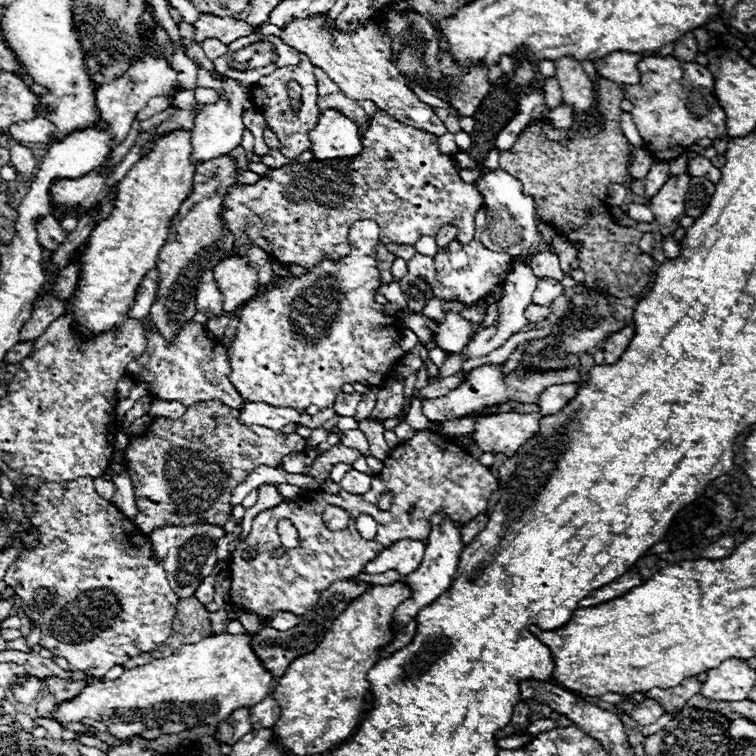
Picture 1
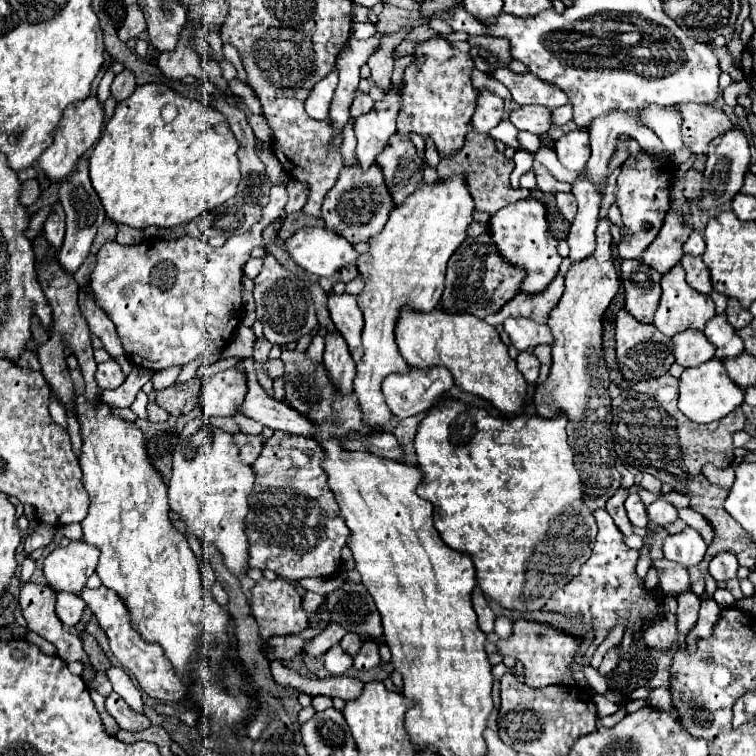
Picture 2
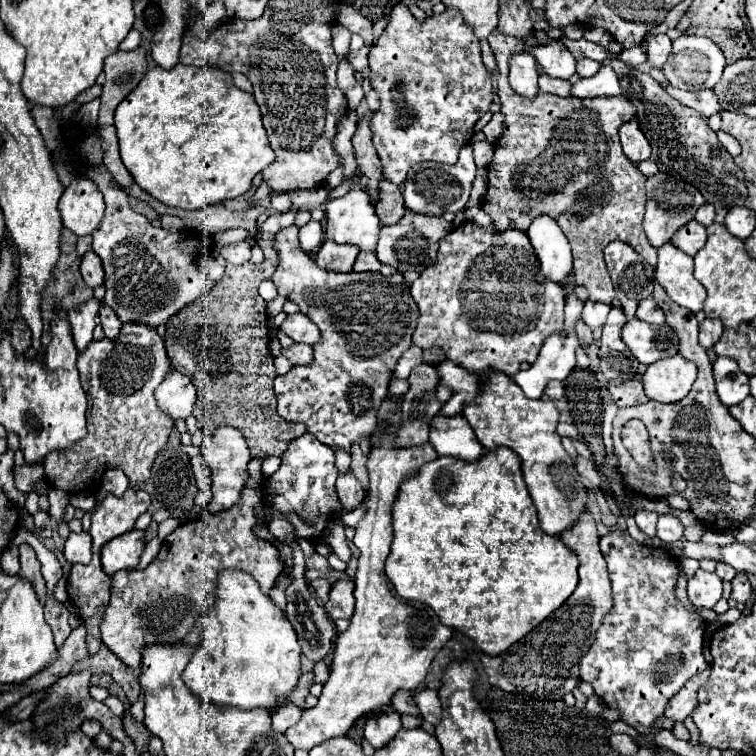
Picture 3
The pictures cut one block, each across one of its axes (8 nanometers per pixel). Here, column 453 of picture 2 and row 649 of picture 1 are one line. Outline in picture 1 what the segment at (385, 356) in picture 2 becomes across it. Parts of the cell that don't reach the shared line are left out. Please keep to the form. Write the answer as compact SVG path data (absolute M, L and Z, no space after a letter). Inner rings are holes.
M228 632L214 634L210 638L200 640L198 644L180 646L168 658L160 658L150 664L126 670L118 680L108 680L108 682L90 680L88 686L82 690L82 694L78 694L78 698L56 706L56 716L60 722L80 722L84 718L100 720L108 726L108 732L116 738L138 736L140 732L150 728L160 728L166 722L184 722L190 726L218 724L226 720L234 710L254 706L272 694L274 676L262 666L262 662L254 654L250 646L252 636L254 634L250 632L238 636L232 636Z

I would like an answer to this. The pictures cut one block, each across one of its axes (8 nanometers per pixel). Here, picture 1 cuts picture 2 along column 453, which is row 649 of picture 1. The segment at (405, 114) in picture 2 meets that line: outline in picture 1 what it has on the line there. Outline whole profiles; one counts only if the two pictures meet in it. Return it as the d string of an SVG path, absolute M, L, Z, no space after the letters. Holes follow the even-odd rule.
M78 478L74 482L62 482L62 484L50 484L50 482L40 484L34 490L34 494L30 496L30 502L34 504L34 514L30 516L30 528L28 530L38 530L40 538L38 538L38 544L34 548L20 552L18 560L8 568L4 582L14 588L18 600L24 604L20 608L26 614L26 618L36 622L36 626L40 626L40 646L50 650L54 656L66 658L68 664L70 664L70 672L78 672L80 670L80 672L84 672L90 678L102 678L112 666L124 664L126 660L130 660L130 658L134 658L138 654L156 650L170 636L172 620L174 620L174 614L176 614L176 604L178 604L180 598L174 596L172 588L168 586L166 572L162 568L162 562L154 554L150 538L146 534L142 534L138 530L138 526L132 520L128 520L112 502L108 502L108 500L104 500L104 498L100 498L96 494L94 478Z

